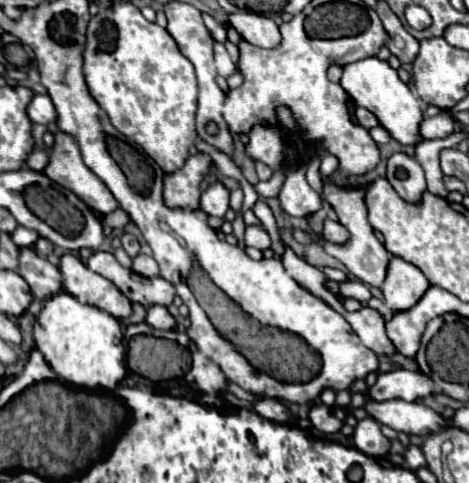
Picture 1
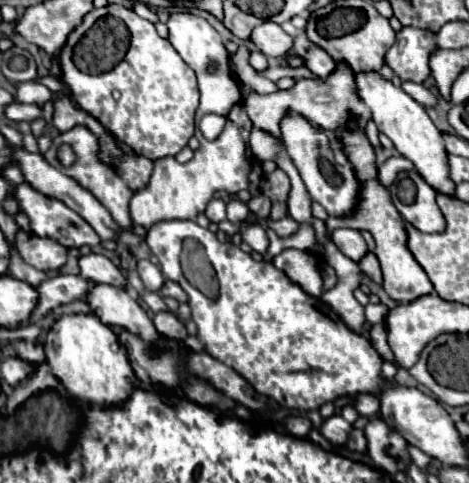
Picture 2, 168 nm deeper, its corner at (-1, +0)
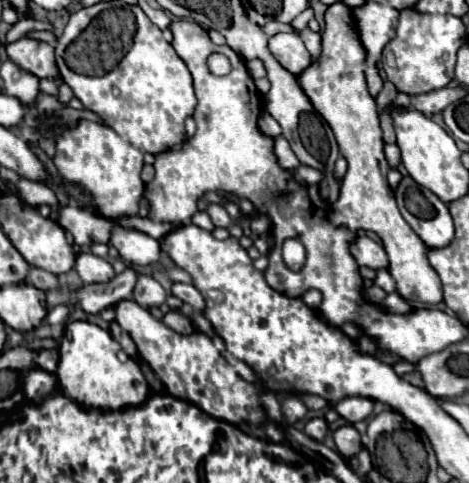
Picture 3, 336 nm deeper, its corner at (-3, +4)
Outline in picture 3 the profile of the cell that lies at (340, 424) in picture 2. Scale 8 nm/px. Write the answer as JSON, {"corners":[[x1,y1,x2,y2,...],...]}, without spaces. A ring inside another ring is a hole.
{"corners":[[343,425,343,427,339,427,339,429,335,429,333,431,333,439,335,439,335,445,337,445,337,449,339,449,339,453,345,457,345,459,349,459,351,455,355,455,355,453,359,453,359,449,361,449,361,435,357,433,357,429,353,427,353,425]]}

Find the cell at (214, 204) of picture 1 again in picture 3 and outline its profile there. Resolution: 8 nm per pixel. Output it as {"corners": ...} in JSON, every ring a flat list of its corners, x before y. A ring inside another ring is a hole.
{"corners":[[211,203,211,205,207,207,207,213,209,213,211,221,215,223,215,227,229,227,229,225,231,225,231,219,229,219,229,215,227,215,227,211,225,211,223,205]]}

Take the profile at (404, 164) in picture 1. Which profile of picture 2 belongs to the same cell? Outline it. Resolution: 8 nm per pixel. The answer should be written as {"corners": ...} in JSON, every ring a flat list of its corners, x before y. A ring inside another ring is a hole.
{"corners":[[407,171,401,175,405,175,415,185,415,201,413,203,403,203,395,193,395,185,389,189,393,203,399,205,399,209,401,209,403,219,409,221,415,229,419,229,423,233,443,233,445,217,435,203,435,191,415,171]]}

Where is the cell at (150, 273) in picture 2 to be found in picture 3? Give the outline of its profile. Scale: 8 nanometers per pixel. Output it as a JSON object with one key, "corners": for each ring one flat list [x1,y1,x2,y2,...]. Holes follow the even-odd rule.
{"corners":[[139,275,133,291,133,299,147,309,151,305,161,305,167,299,167,293,161,287,161,283,155,281,151,275]]}

